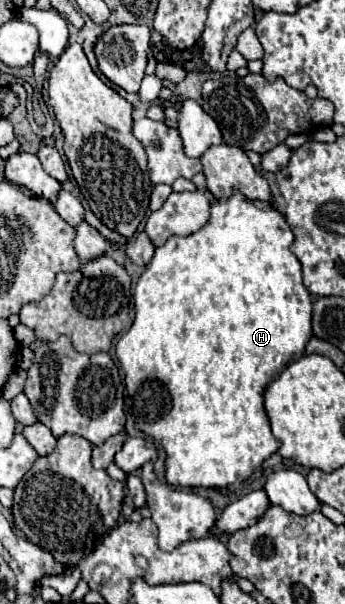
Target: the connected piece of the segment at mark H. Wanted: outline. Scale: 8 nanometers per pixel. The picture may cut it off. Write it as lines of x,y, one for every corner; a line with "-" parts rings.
238,190
226,202
212,204
212,216
208,224
190,236
172,236
164,246
154,252
152,262
146,266
134,287
135,318
132,328
116,342
116,356
126,374
126,390
130,400
130,414
138,430
162,444
166,452
166,482
172,486
188,488
228,488
236,482
246,480
264,460
268,460
280,448
280,440
270,432
270,422
264,412
264,390
290,362
304,354
304,348
312,336
312,296
302,284
302,266
290,252
294,234
284,216
270,204
252,202

